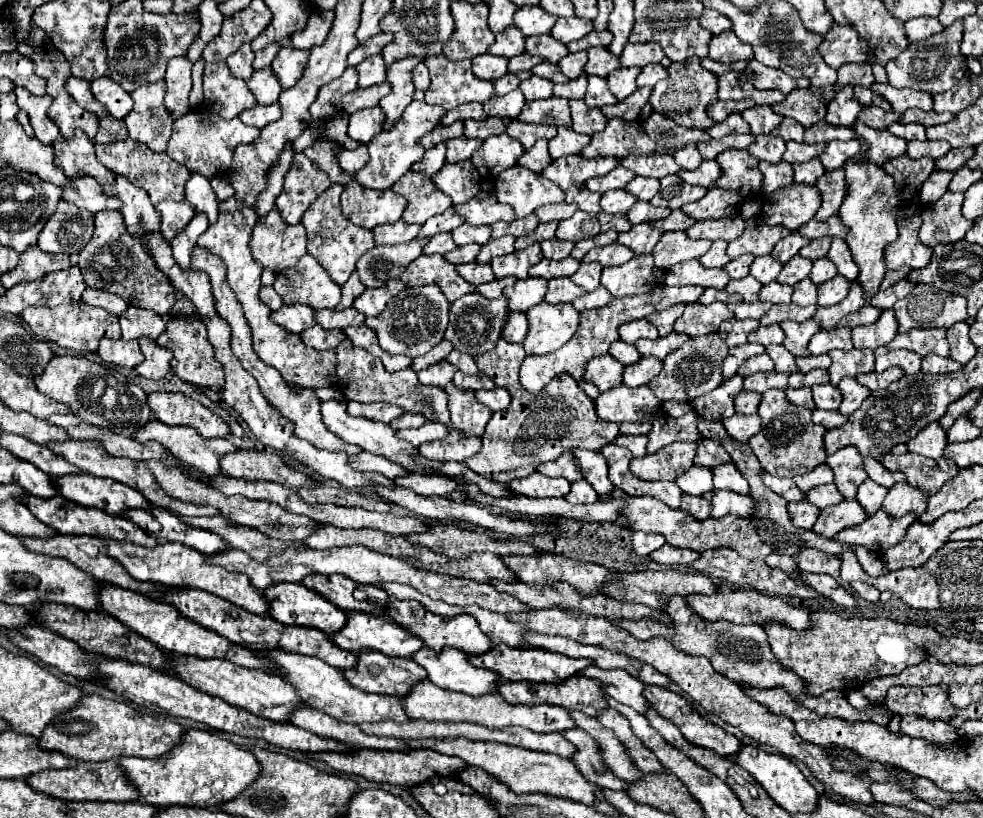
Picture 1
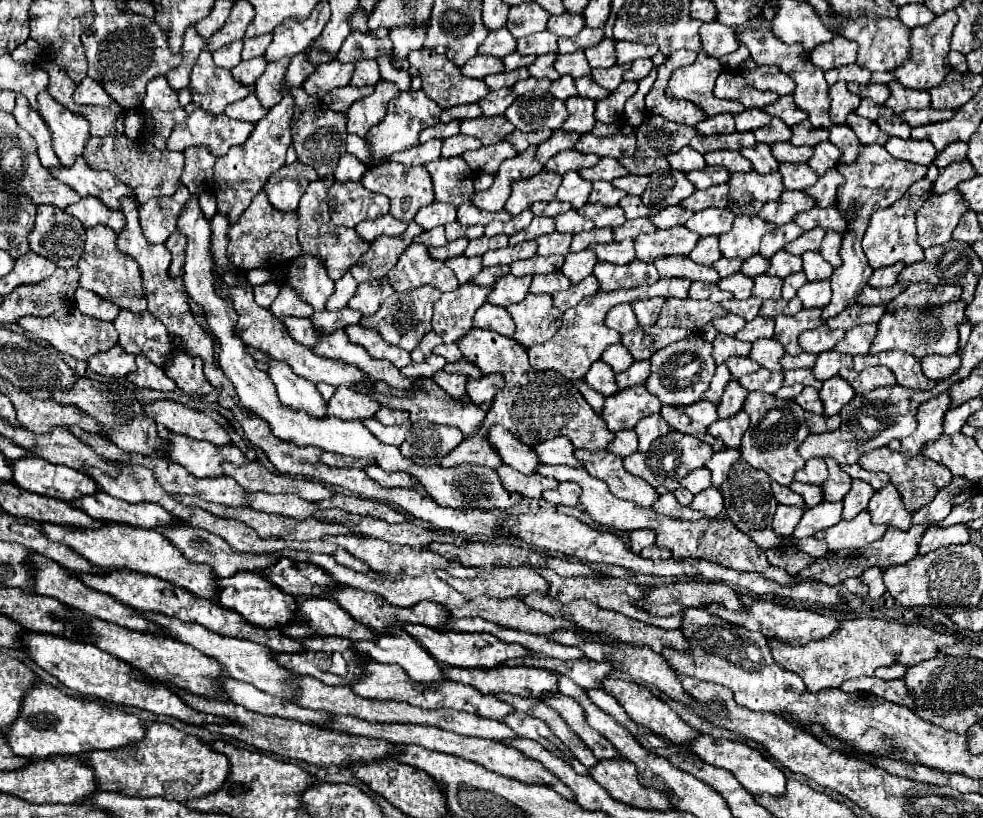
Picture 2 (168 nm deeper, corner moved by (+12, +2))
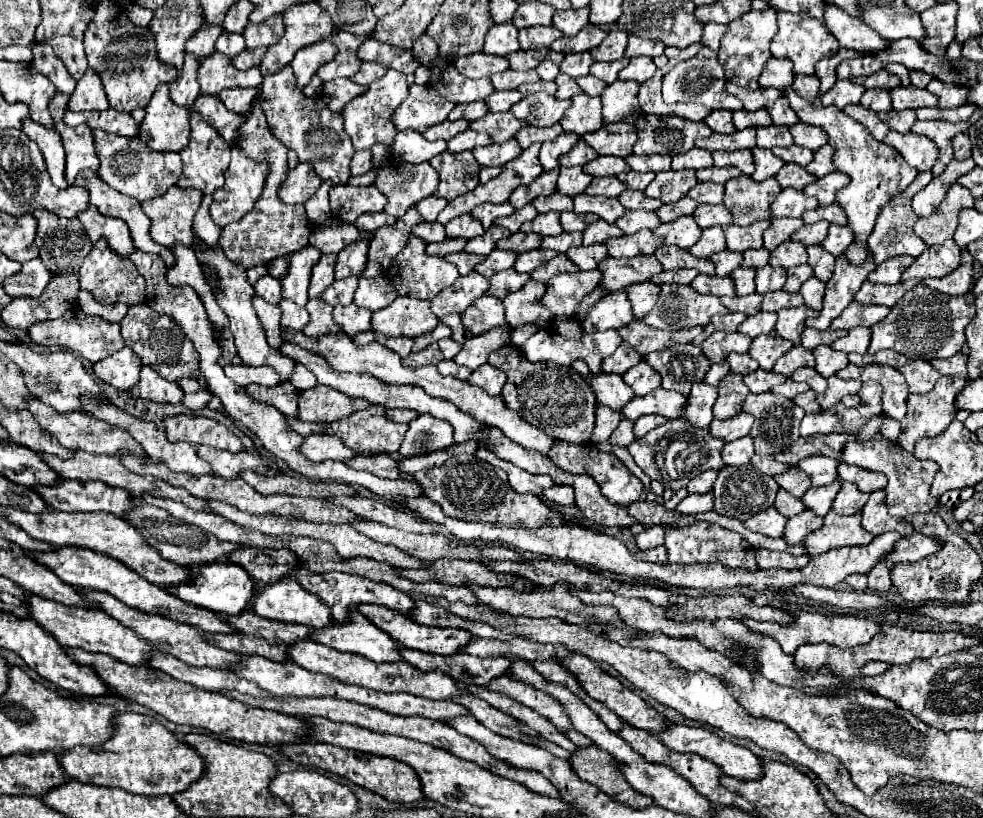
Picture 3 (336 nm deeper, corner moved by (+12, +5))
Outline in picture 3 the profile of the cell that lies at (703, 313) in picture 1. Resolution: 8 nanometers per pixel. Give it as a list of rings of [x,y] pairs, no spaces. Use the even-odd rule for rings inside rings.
[[[664,284],[660,286],[656,308],[652,308],[642,322],[660,330],[684,330],[710,324],[714,314],[728,314],[728,308],[720,298],[698,294],[694,288],[684,284]]]

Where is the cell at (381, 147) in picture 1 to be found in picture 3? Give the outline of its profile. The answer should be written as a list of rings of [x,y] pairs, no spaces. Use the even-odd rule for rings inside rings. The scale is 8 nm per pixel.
[[[430,84],[410,86],[408,98],[396,108],[392,120],[398,130],[416,130],[424,132],[430,126],[440,124],[444,118],[448,118],[450,110],[454,108],[454,102],[448,102],[438,96],[436,88]]]

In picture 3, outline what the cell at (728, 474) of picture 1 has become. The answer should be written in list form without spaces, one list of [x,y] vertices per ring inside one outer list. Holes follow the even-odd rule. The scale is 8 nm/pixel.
[[[744,436],[740,440],[728,442],[722,450],[722,458],[728,466],[740,466],[740,464],[748,464],[750,458],[754,456],[754,440],[752,436]]]

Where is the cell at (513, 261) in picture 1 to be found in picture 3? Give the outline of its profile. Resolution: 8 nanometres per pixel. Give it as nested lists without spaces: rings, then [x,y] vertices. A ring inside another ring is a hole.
[[[516,232],[516,234],[510,234],[508,238],[500,240],[496,244],[496,248],[512,250],[516,254],[522,254],[522,252],[540,248],[540,244],[542,244],[542,236],[540,234],[536,234],[536,232]]]

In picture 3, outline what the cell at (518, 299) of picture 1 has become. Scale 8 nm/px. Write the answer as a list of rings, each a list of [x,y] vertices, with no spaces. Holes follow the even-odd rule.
[[[514,268],[504,270],[504,272],[496,272],[496,276],[490,278],[490,290],[488,290],[488,294],[492,294],[492,296],[496,296],[496,298],[502,300],[508,294],[520,290],[526,284],[528,278],[530,278],[528,274],[518,274]]]

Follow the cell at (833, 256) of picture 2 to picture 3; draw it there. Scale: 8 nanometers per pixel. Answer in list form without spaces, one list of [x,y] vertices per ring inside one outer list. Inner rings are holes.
[[[832,224],[830,230],[828,230],[828,238],[822,242],[824,250],[828,250],[832,256],[840,256],[850,244],[852,244],[854,236],[852,236],[852,230],[846,228],[846,226],[836,226]]]

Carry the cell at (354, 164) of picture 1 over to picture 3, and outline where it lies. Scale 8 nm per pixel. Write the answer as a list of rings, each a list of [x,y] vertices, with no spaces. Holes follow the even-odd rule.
[[[370,150],[356,152],[350,164],[350,170],[352,170],[352,176],[362,176],[368,170],[372,170],[372,152]]]

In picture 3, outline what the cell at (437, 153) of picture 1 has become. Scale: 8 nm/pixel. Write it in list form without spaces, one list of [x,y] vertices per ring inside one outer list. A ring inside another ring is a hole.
[[[398,132],[392,144],[392,156],[400,162],[420,164],[432,160],[436,154],[446,150],[444,140],[428,142],[420,132]]]

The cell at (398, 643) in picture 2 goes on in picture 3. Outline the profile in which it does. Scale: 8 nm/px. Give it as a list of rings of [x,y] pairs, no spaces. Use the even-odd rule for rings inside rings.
[[[352,612],[346,624],[330,624],[330,628],[314,630],[312,640],[336,648],[338,652],[354,652],[366,656],[374,662],[400,660],[398,642],[376,628],[360,612]]]

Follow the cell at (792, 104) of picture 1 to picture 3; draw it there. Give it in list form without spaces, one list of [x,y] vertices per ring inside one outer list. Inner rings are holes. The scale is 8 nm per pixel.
[[[784,96],[780,100],[776,100],[774,104],[770,104],[768,112],[772,116],[772,124],[776,124],[776,126],[780,126],[780,124],[792,126],[798,122],[796,112],[790,108],[790,104],[788,104],[788,100],[784,100]]]

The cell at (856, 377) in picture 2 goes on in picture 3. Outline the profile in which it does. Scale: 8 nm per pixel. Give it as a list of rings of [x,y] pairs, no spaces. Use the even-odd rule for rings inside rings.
[[[848,364],[846,368],[842,368],[838,374],[838,378],[844,380],[876,380],[882,386],[882,404],[884,404],[884,414],[892,416],[894,420],[902,420],[906,414],[906,400],[908,400],[908,386],[906,380],[902,376],[902,372],[898,372],[892,366],[854,366]]]

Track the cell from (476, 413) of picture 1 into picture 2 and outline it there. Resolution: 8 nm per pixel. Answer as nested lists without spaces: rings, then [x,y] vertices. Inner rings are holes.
[[[438,371],[434,375],[434,381],[454,399],[464,399],[466,395],[466,377],[464,375],[450,375],[444,371]]]

